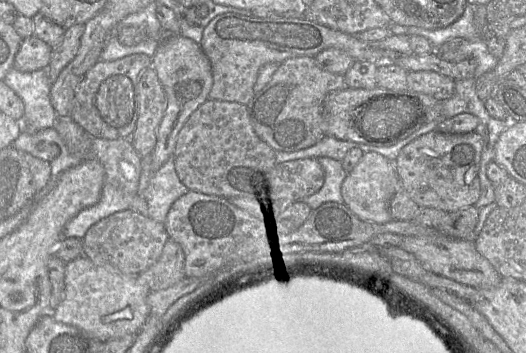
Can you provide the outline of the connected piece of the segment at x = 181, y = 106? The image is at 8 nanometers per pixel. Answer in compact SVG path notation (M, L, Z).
M181 35L161 43L151 60L166 95L165 113L158 127L156 146L151 153L151 170L157 172L169 158L174 157L177 137L185 122L209 99L213 74L211 63L200 44Z

